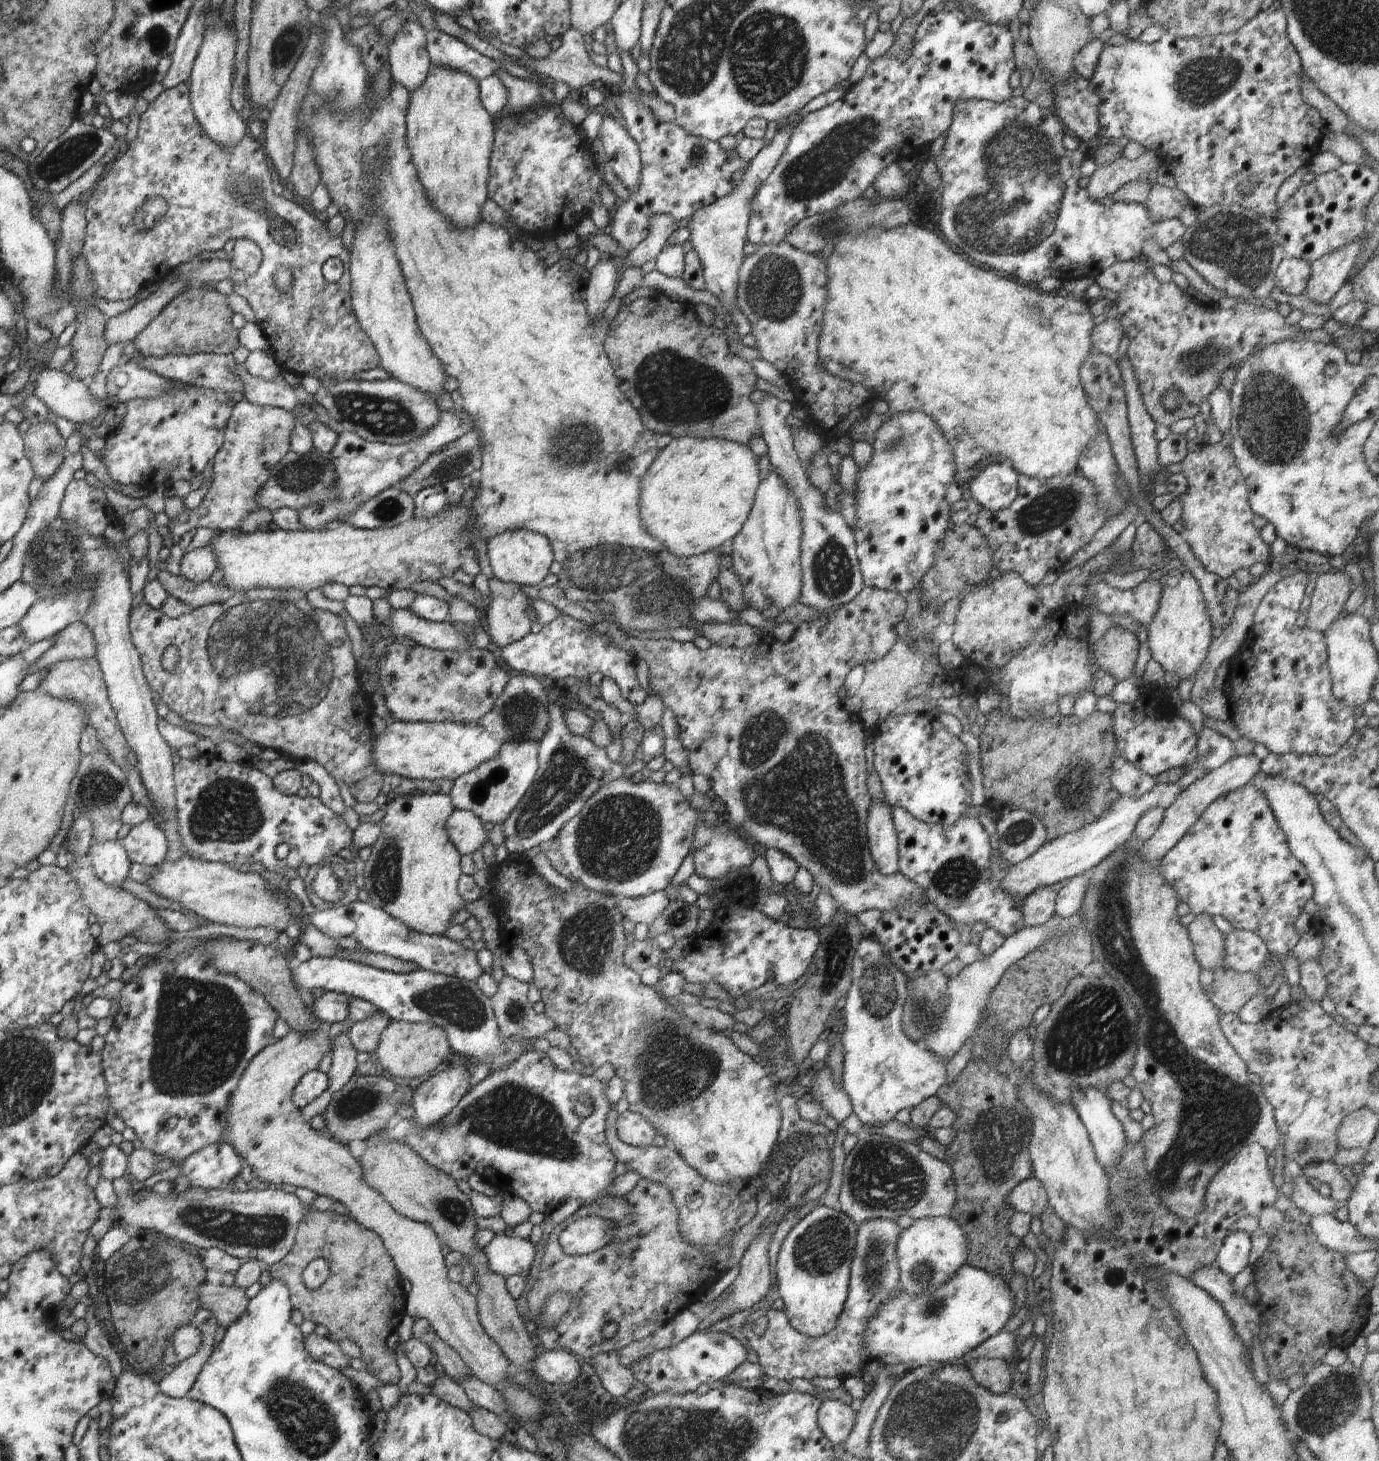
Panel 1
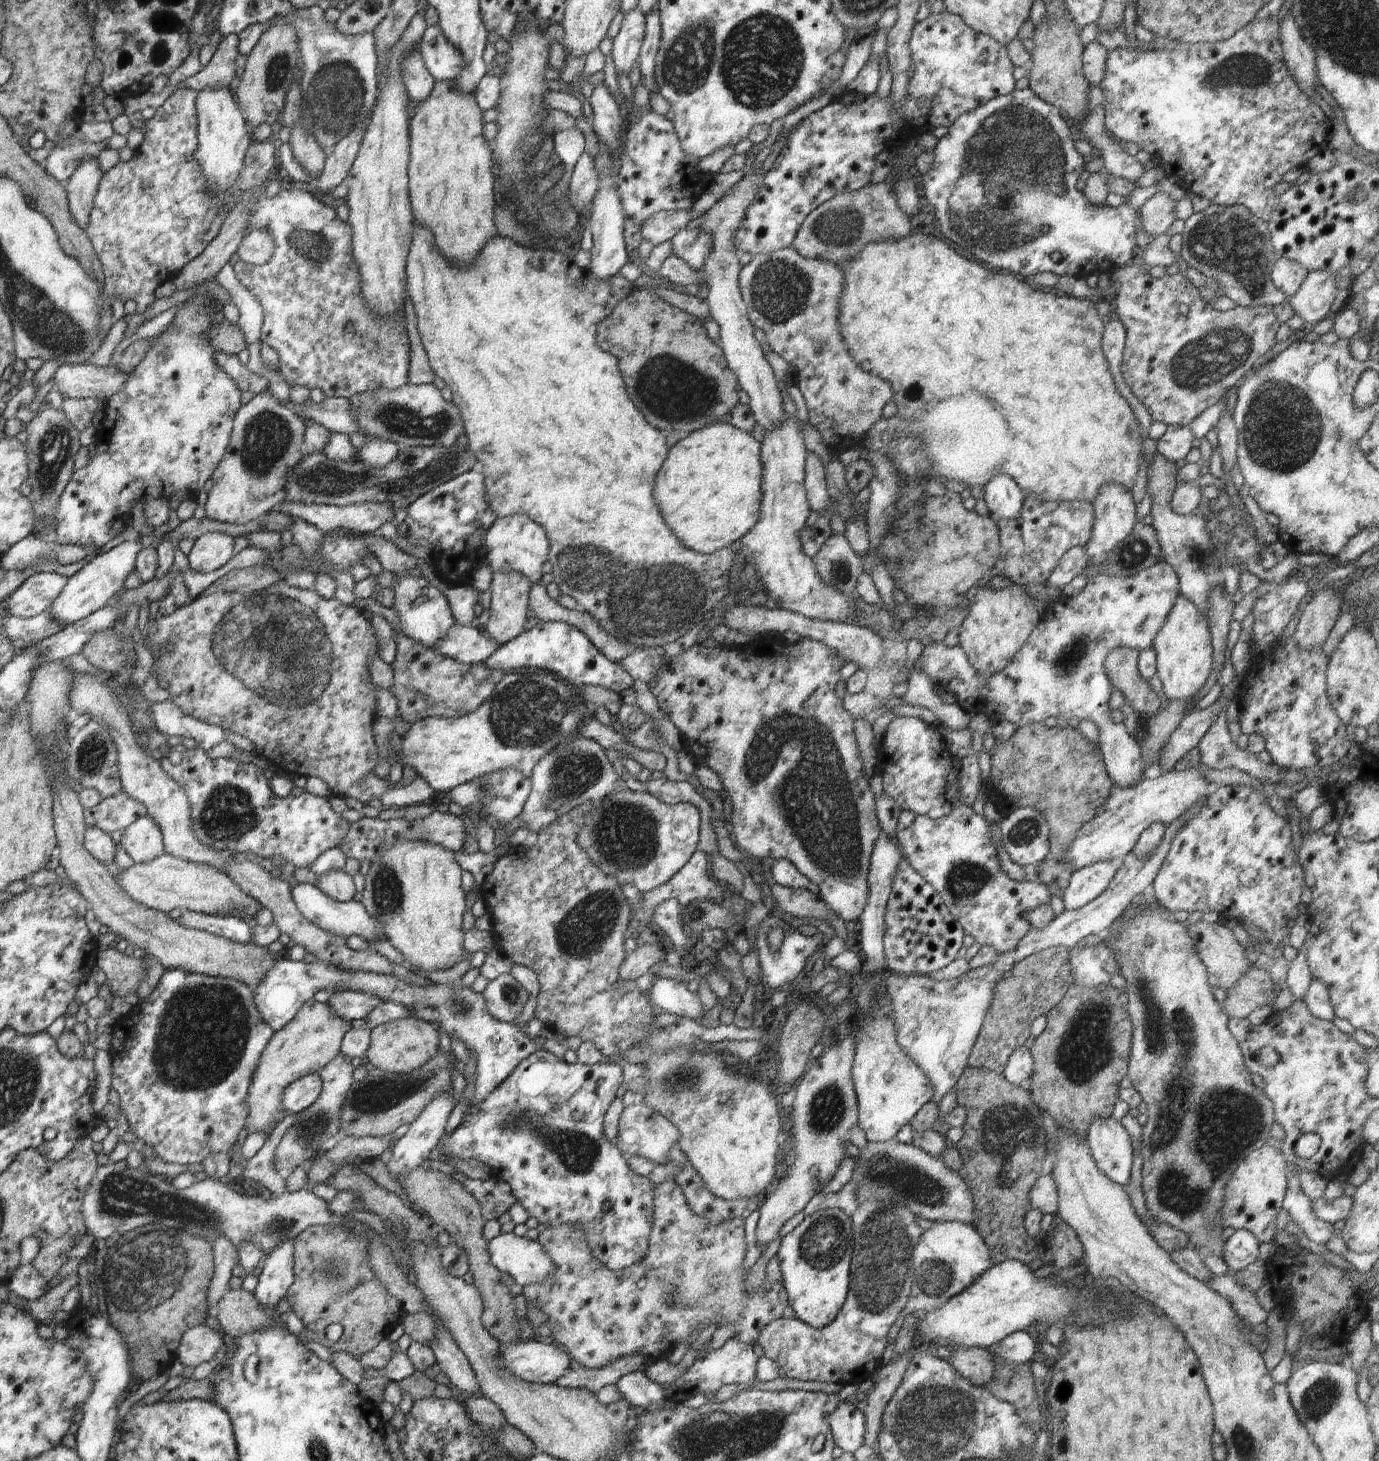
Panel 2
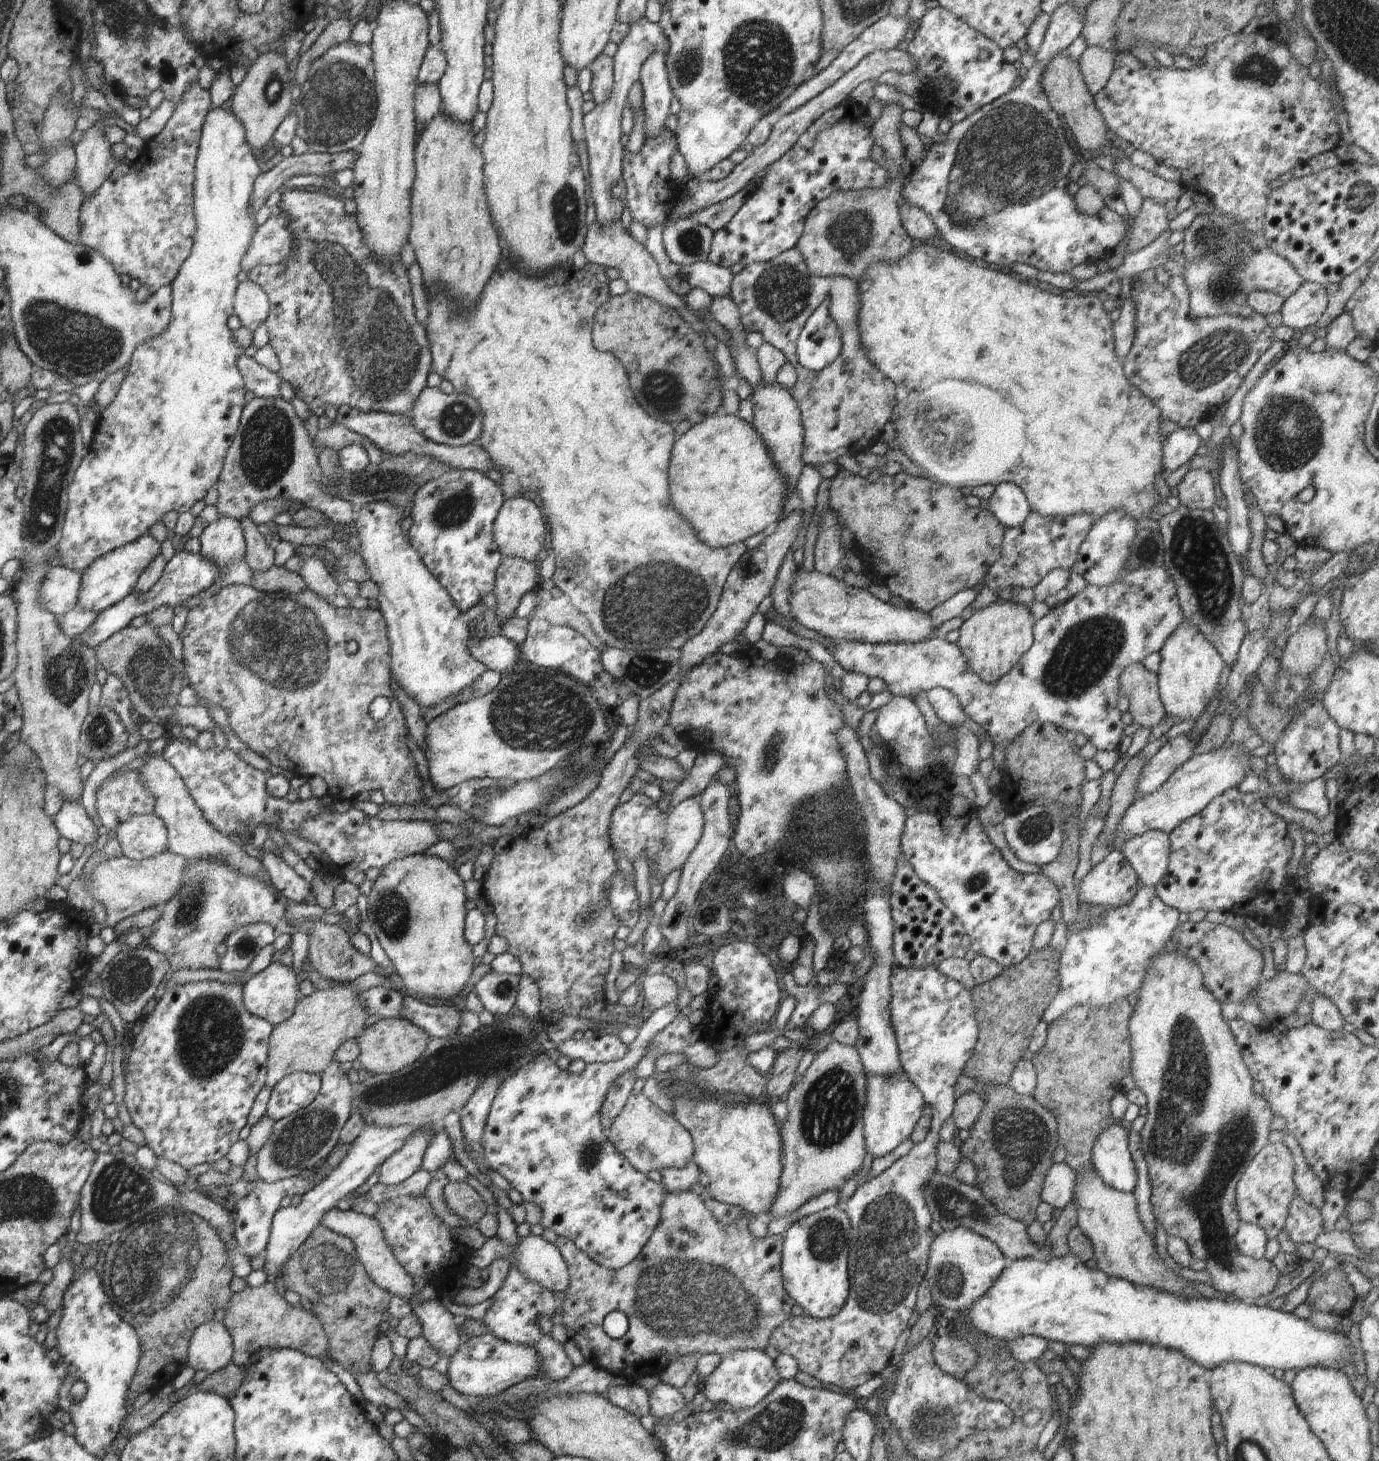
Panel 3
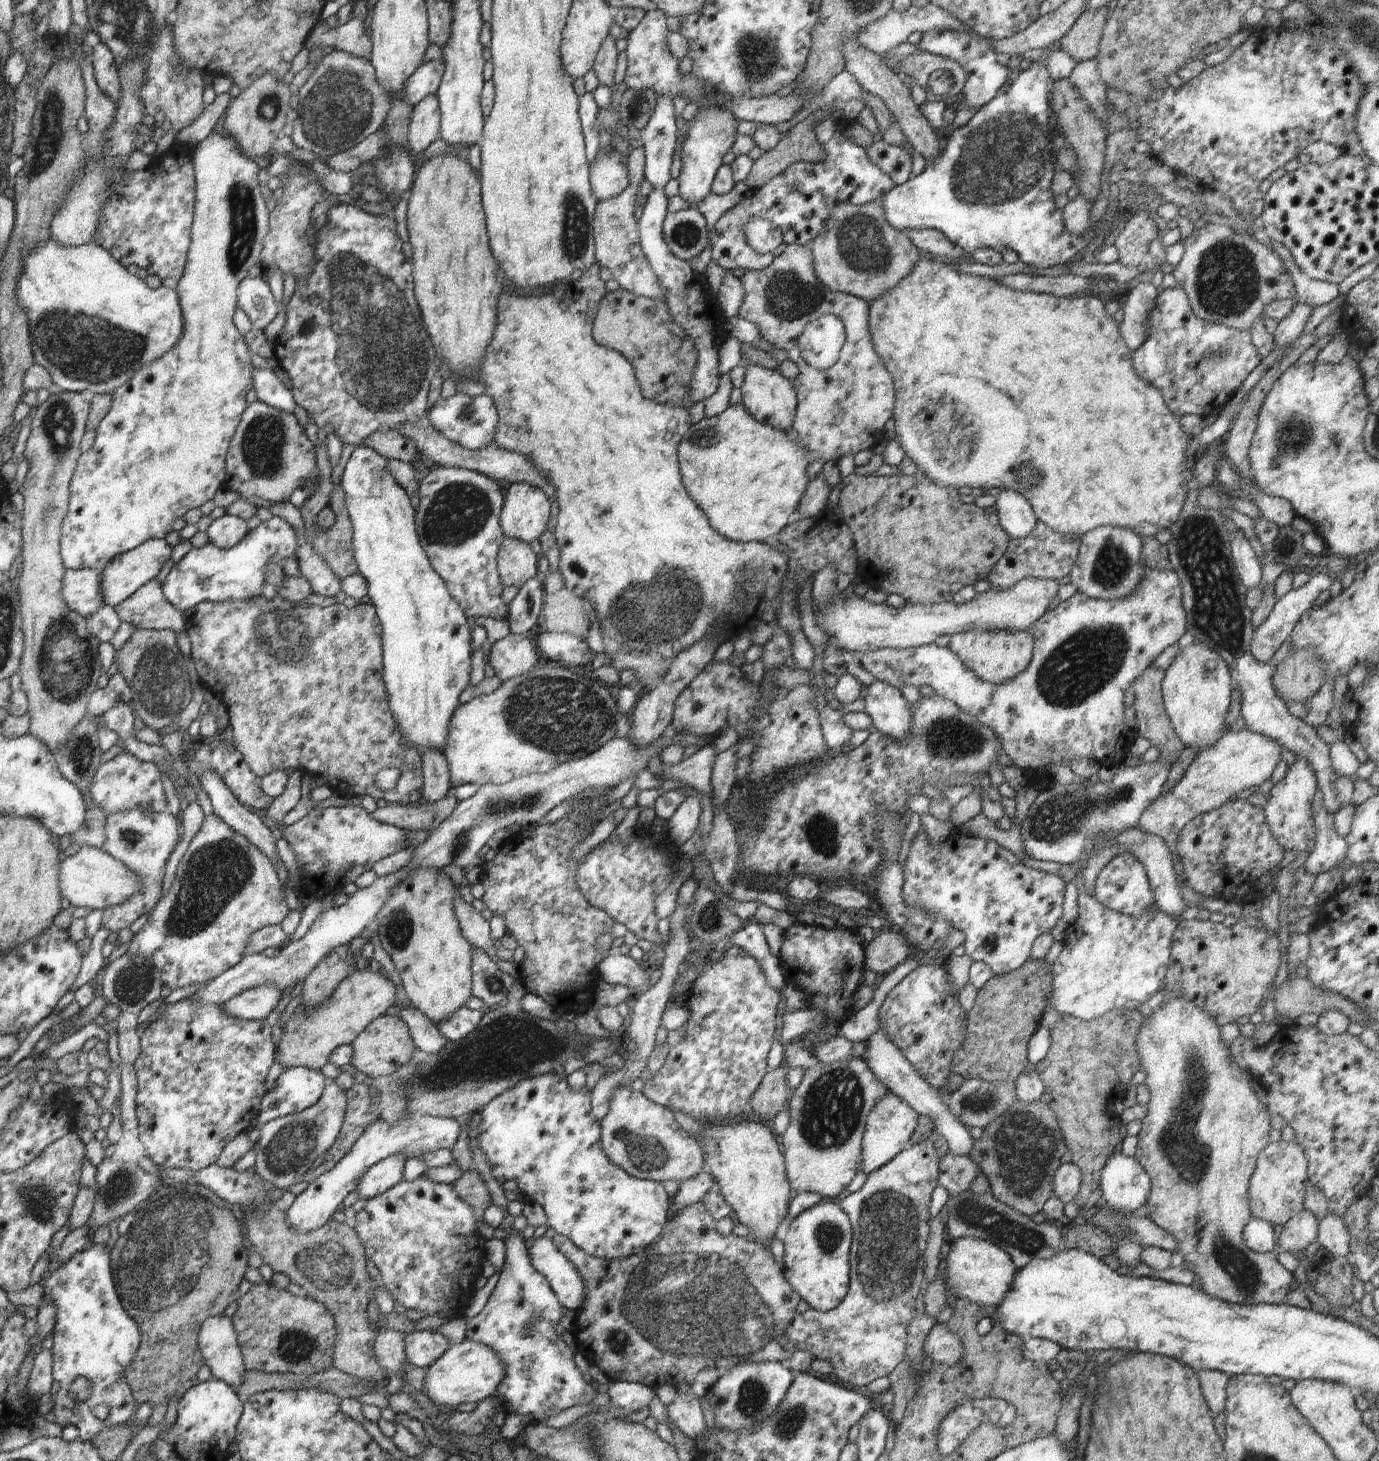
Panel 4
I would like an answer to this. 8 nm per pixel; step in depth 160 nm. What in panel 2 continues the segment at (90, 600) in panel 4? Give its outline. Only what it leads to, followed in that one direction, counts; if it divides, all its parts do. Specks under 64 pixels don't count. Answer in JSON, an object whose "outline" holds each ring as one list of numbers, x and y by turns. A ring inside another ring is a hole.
{"outline":[[55,572,31,575,4,601,7,616,28,619,49,611,52,602,64,590,68,580,66,576]]}

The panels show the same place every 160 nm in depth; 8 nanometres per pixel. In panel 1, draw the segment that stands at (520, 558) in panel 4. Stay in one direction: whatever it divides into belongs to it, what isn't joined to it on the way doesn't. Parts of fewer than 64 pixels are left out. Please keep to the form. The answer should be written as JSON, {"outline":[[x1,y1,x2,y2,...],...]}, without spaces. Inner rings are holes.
{"outline":[[493,577,489,588,494,597,486,612,484,628,491,642,503,649,528,636,535,617,531,600,520,591,521,586]]}

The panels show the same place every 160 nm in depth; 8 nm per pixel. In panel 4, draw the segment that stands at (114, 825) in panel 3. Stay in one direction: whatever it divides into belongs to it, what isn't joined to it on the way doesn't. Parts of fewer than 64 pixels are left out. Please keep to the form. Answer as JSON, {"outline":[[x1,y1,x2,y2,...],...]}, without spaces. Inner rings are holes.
{"outline":[[120,753,106,764,99,766,90,786,90,795,92,800,100,806,104,815,136,807,146,808,153,812,167,812,161,769,147,759,140,760,129,753]]}

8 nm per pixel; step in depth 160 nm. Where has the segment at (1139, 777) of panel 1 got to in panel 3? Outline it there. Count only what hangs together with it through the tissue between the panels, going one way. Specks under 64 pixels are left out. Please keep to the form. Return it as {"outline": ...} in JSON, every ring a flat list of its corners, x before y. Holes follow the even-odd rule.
{"outline":[[1163,566,1150,567,1146,569,1139,568,1132,571,1124,571,1120,574,1120,580,1116,580,1114,584,1104,586,1104,588,1098,588,1097,586,1087,584,1082,591,1078,592,1078,594,1072,595,1068,602,1063,602,1062,608,1060,608,1060,606,1052,607,1043,618,1040,618,1034,623,1034,644,1032,644,1030,650,1024,654,1024,657,1020,659,1020,662,1018,662,1008,674,1002,676,1002,678,993,684,983,682,968,668,967,660,962,652,960,652,960,648,958,648,956,643,948,643,946,640,934,636,912,644,868,644,866,642,848,642,848,640,832,639,832,646,830,646,829,653,834,657,834,660,848,672,860,673,868,678,873,677,884,680,888,692,895,696,910,697,919,693,928,692,933,687,941,687,945,690,949,690,949,692,952,692,953,696,956,696,964,713,984,729,994,746,1002,746,1005,754,1007,753,1008,746,1016,740,1016,736,1020,736,1020,732,1026,730,1028,726,1032,726,1034,722,1042,724,1052,723,1058,728,1062,727,1066,728,1066,730,1082,733,1085,735,1088,742,1095,746,1097,750,1108,750,1108,752,1112,750,1112,752,1114,752,1114,750,1119,750,1120,738,1122,738,1121,734,1124,731,1124,728,1126,728,1126,725,1122,722,1122,713,1116,706,1116,698,1121,694,1120,677,1122,672,1124,672,1124,668,1126,668,1126,666,1132,666,1132,664,1141,663,1146,656,1150,656,1152,653,1159,653,1160,650,1162,650,1162,646,1164,646,1164,642,1168,640,1168,636,1172,636,1172,632,1174,632,1182,622,1184,622,1184,615,1177,597,1177,588,1174,579]]}

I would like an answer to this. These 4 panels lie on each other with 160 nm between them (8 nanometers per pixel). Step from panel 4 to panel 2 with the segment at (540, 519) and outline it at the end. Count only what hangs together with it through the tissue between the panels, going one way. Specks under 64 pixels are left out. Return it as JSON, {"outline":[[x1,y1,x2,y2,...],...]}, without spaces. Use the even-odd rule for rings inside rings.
{"outline":[[522,512,497,518,486,532,486,558,491,572,518,572,524,574,532,585,537,584,543,577,542,567,548,561,549,546,544,528]]}

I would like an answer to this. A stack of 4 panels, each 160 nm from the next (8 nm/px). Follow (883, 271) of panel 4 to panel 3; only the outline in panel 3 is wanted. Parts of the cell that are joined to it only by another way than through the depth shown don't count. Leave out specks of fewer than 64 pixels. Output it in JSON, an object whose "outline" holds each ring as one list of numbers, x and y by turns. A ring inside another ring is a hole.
{"outline":[[889,102,882,108,882,116,871,129,872,140,886,153,884,167,888,170,888,182,884,188,833,192,808,214,796,247,804,256,810,276,842,276,857,283,866,274,868,264,896,262,908,256,912,247,916,247,914,240,902,228,899,215,899,200,911,167,899,135,902,112,904,110,900,104]]}

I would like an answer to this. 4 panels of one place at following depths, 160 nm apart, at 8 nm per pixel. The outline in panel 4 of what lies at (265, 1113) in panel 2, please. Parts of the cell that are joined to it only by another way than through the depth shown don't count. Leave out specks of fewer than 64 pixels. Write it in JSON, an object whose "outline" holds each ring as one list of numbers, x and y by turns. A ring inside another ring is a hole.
{"outline":[[369,969,354,970,332,996,314,1008,298,1006,292,1017,283,1020,284,1034,275,1048,274,1059,284,1068,305,1067,321,1070,328,1064,330,1054,342,1045,352,1045,358,1034,374,1020,386,1014,388,1008,396,1005,396,985,384,972]]}

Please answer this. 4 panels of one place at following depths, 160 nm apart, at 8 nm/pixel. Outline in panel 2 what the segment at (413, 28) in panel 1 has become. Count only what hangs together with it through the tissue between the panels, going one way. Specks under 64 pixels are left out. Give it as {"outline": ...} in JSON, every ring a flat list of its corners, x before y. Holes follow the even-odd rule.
{"outline":[[419,44,414,46,414,50,402,62,404,62,402,64,402,80,404,80,408,97,420,104,434,90,436,80,426,70,426,66,422,62,422,56,419,53]]}

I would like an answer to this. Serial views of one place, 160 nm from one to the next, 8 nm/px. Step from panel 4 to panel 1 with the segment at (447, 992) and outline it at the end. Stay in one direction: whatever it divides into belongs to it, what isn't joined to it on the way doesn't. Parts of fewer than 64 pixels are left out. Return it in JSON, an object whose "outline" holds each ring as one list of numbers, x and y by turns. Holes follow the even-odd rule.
{"outline":[[414,790,405,795,392,796,392,800,383,806,386,816,380,820,382,834,372,846,368,861,363,870,363,889,368,893,368,902,384,910,388,916,400,920,406,928,426,934,426,936,446,936,453,915,466,906,466,900,458,894,458,885,462,870,461,854,454,848,446,834,446,820,454,811,447,792]]}

